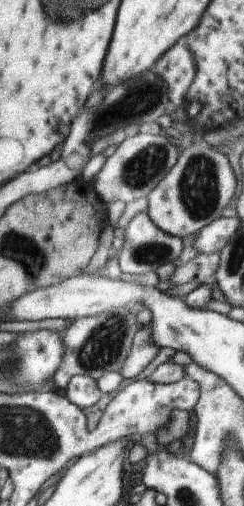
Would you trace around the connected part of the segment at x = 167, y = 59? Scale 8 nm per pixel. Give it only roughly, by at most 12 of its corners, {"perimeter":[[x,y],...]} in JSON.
{"perimeter":[[186,36],[153,70],[164,80],[171,106],[184,106],[196,73]]}

